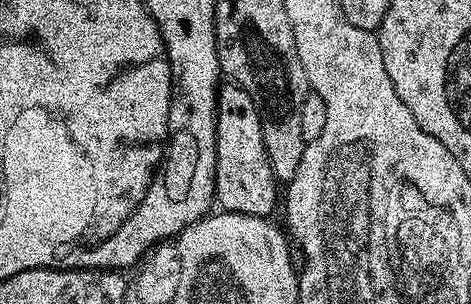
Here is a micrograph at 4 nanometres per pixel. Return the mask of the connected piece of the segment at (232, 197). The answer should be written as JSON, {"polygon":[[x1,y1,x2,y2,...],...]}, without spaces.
{"polygon":[[227,82,220,87,215,111,215,198,224,212,270,217,275,208,277,181,267,166,261,118,253,98,241,86]]}

